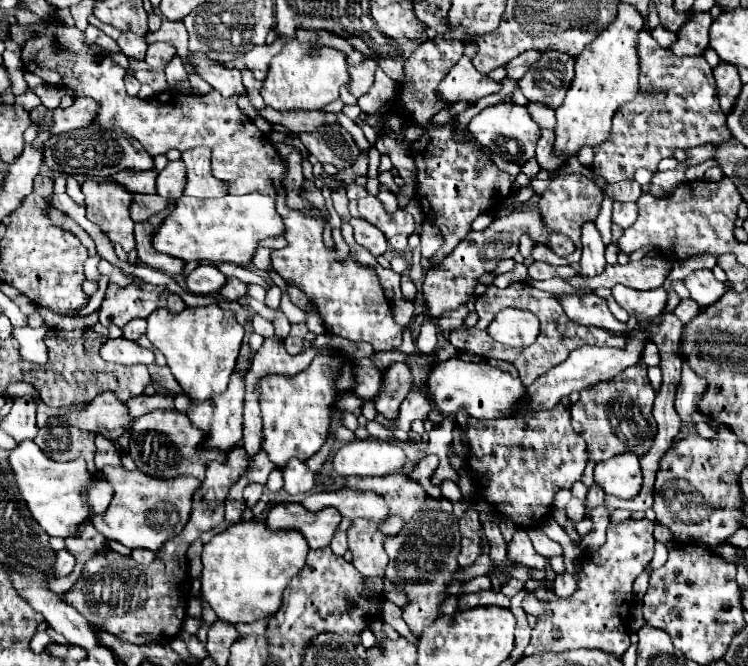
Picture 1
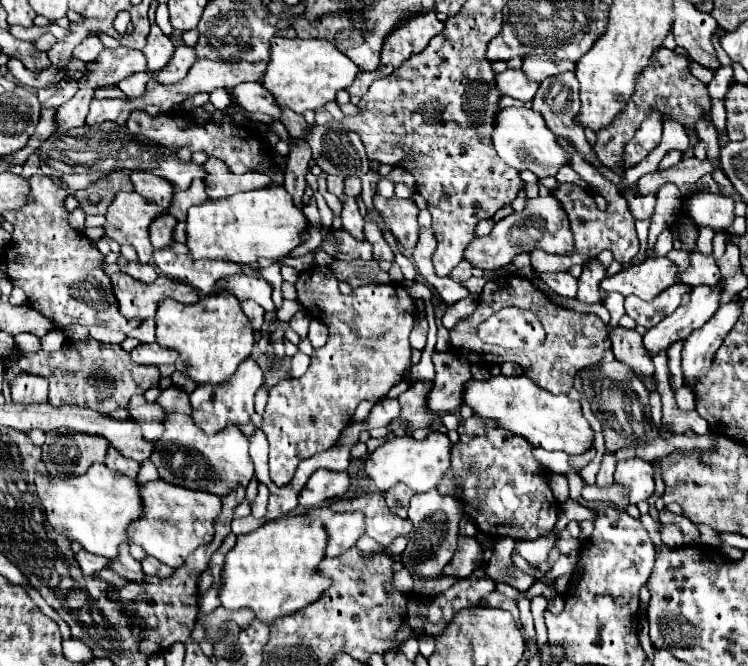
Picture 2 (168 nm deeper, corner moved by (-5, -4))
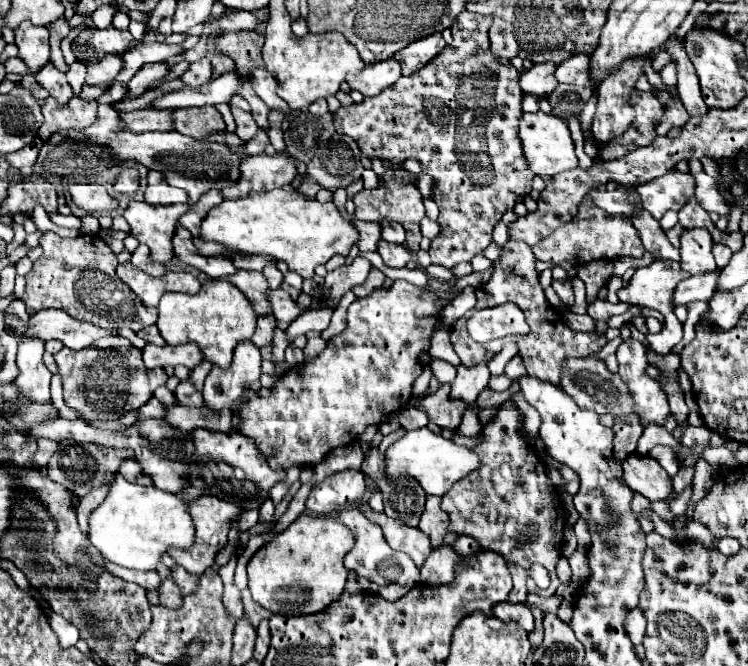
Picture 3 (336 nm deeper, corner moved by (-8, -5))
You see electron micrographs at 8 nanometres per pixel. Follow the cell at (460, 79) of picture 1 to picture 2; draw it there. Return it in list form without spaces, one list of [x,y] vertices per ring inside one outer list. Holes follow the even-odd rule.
[[[507,69],[505,73],[497,75],[497,89],[501,95],[509,95],[519,101],[531,101],[539,89],[539,81],[527,79],[521,69]]]

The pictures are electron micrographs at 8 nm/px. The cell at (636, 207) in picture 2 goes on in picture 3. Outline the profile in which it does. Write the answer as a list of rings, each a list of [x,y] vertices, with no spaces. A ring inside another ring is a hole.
[[[668,172],[656,180],[650,180],[648,184],[642,184],[636,188],[640,194],[642,206],[660,220],[664,212],[668,210],[680,210],[688,198],[694,194],[694,178],[692,174],[678,174]]]

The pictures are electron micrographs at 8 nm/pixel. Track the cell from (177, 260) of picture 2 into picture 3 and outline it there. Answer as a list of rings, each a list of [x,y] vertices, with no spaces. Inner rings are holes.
[[[238,270],[236,274],[226,278],[228,282],[232,282],[252,304],[252,308],[256,310],[258,316],[270,314],[268,302],[264,300],[264,288],[268,288],[266,278],[262,272],[254,272],[254,270]]]

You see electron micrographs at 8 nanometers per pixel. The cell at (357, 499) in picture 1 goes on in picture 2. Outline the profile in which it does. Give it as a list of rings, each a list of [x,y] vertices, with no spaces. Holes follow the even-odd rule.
[[[369,493],[359,499],[339,501],[339,503],[333,503],[331,509],[335,509],[335,511],[363,511],[367,535],[373,537],[383,547],[387,547],[393,539],[407,535],[413,529],[409,519],[401,519],[387,509],[381,493]]]

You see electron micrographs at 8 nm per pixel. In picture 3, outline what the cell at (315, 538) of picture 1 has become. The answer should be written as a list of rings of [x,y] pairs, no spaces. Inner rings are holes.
[[[356,508],[340,510],[336,518],[354,532],[354,548],[344,558],[344,566],[348,570],[354,570],[354,572],[358,572],[358,576],[368,578],[368,580],[372,580],[372,582],[376,582],[380,586],[390,584],[390,582],[396,582],[396,584],[402,584],[406,588],[414,588],[414,586],[420,584],[420,570],[416,568],[416,564],[412,562],[412,558],[408,554],[394,552],[386,544],[386,540],[382,536],[382,528],[376,522],[370,522]]]

